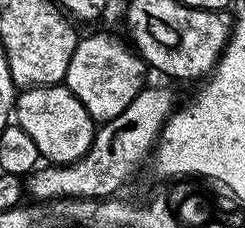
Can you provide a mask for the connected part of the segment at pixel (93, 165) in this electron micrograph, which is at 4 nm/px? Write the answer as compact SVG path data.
M145 86L108 123L97 126L96 136L87 153L78 161L67 165L40 165L27 176L26 191L33 200L51 201L53 199L111 199L140 171L144 162L149 162L156 140L164 123L172 116L174 102L168 87Z

